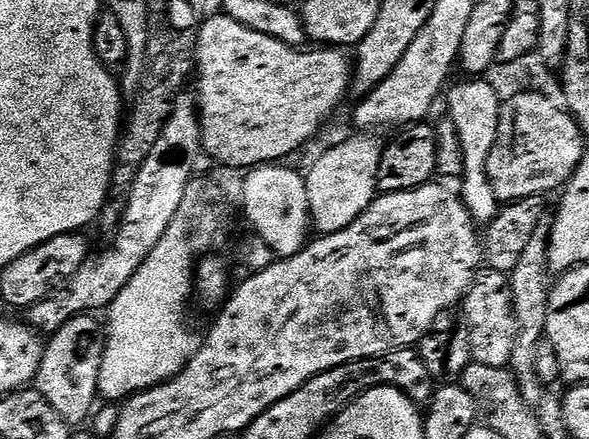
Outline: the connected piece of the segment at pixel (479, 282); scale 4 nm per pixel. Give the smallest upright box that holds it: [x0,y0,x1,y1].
[460,267,518,367]

